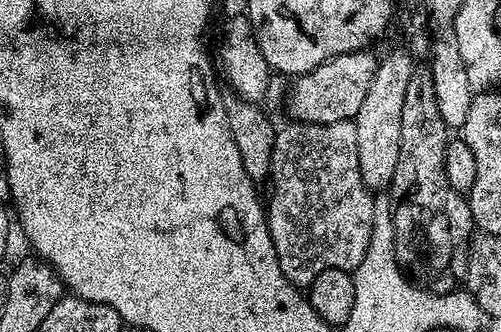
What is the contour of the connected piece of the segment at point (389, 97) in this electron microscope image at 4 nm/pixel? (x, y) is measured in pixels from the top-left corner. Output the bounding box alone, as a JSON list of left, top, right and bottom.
[352,48,414,190]

